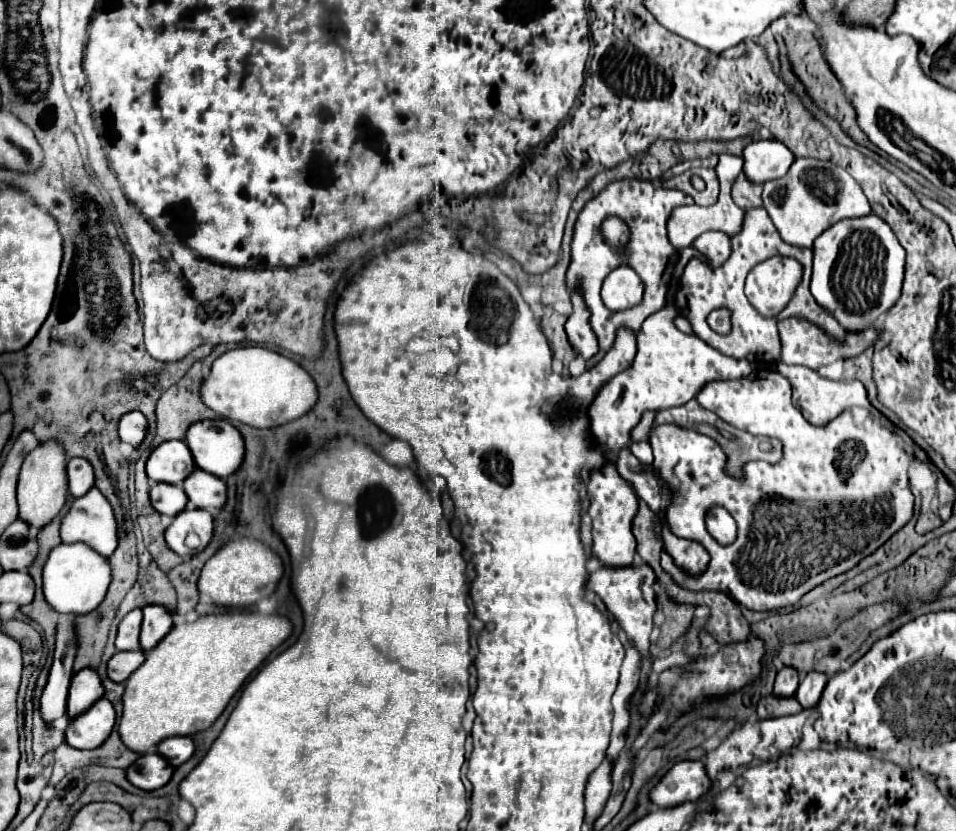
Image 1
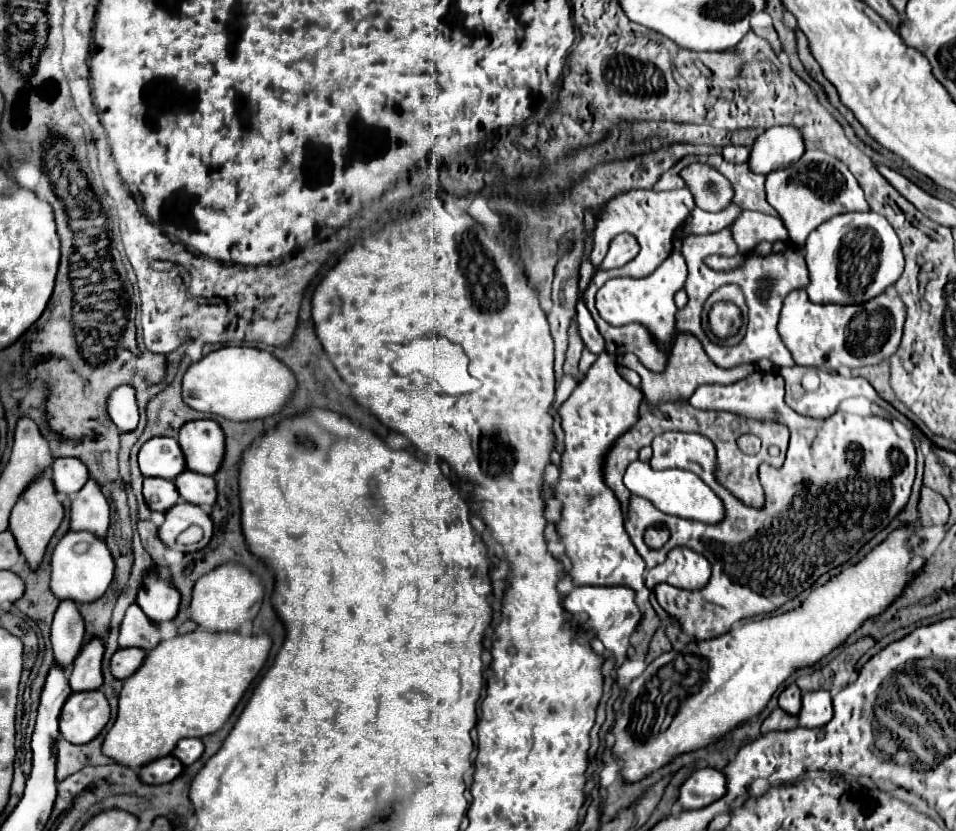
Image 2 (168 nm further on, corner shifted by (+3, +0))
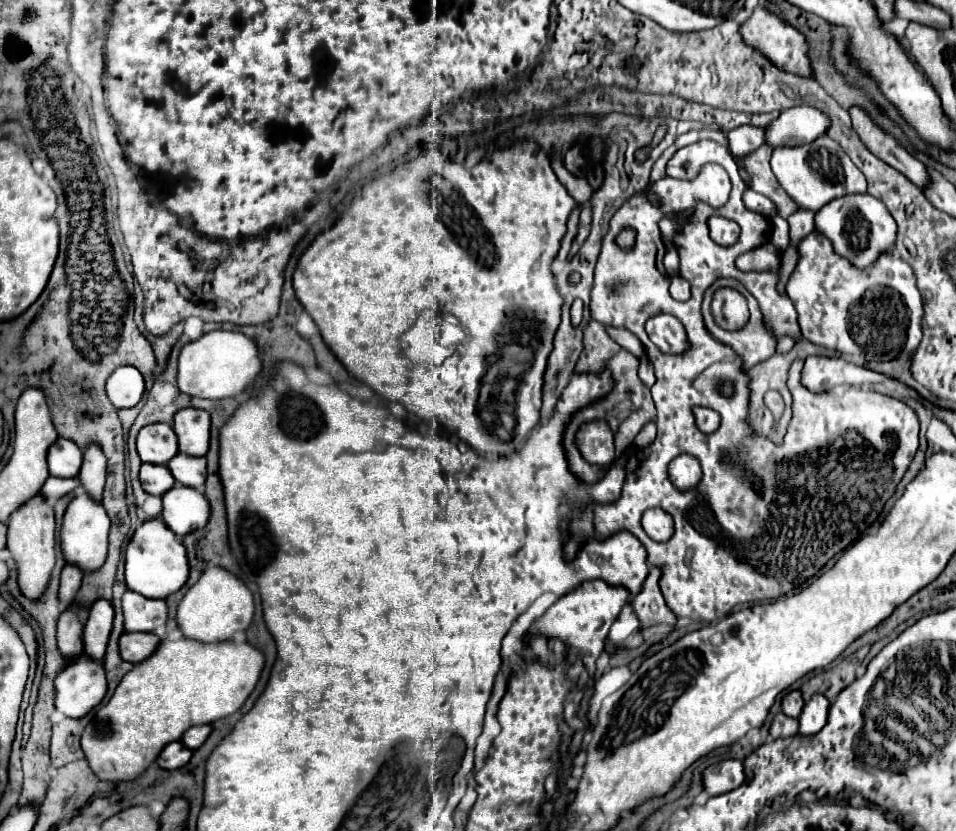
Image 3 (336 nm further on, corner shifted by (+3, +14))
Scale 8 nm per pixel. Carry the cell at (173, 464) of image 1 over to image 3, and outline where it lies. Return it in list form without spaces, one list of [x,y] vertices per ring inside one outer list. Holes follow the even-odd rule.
[[[149,424],[139,430],[137,452],[141,462],[167,464],[177,452],[177,434],[169,424]]]

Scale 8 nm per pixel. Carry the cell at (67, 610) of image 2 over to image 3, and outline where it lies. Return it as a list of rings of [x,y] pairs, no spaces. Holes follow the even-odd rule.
[[[67,564],[61,572],[61,586],[59,586],[59,602],[63,606],[73,606],[77,600],[77,592],[79,592],[79,584],[83,580],[83,572],[77,566]]]

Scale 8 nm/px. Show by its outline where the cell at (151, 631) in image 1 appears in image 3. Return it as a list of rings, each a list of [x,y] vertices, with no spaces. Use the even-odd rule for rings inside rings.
[[[149,520],[135,530],[125,556],[125,580],[129,590],[143,594],[145,598],[167,598],[185,584],[187,576],[189,566],[185,548],[175,540],[175,534],[163,522]]]

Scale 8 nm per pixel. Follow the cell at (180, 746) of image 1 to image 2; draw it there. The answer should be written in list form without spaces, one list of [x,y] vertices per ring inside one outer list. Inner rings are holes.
[[[185,738],[173,750],[173,756],[183,762],[183,766],[193,764],[203,754],[203,742],[199,738]]]

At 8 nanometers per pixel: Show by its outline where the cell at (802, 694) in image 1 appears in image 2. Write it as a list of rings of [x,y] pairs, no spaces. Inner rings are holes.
[[[807,692],[803,696],[803,708],[799,712],[799,726],[823,728],[833,718],[833,702],[829,692]]]

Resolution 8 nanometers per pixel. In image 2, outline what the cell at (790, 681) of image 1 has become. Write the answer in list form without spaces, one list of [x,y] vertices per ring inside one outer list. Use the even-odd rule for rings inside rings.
[[[791,684],[789,688],[785,688],[785,690],[781,692],[781,696],[779,696],[779,706],[781,706],[781,710],[785,710],[787,714],[797,716],[799,710],[801,710],[801,690],[799,690],[795,684]]]

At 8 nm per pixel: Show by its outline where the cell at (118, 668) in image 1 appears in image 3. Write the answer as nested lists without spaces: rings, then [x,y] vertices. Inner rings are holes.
[[[123,634],[119,640],[119,654],[125,662],[137,664],[139,660],[145,660],[153,654],[157,648],[159,638],[155,634]]]

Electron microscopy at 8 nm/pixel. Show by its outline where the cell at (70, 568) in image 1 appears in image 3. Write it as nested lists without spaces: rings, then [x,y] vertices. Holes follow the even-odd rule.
[[[77,494],[73,502],[69,504],[63,524],[61,524],[61,552],[67,564],[75,564],[83,572],[95,572],[101,568],[101,564],[107,558],[107,546],[109,546],[109,528],[111,520],[101,504],[95,504],[87,494]]]

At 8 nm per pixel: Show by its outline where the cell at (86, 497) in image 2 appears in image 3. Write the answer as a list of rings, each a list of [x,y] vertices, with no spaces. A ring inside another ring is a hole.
[[[91,444],[83,450],[83,466],[79,472],[79,486],[85,494],[89,494],[95,502],[101,502],[105,488],[105,456],[99,446]]]

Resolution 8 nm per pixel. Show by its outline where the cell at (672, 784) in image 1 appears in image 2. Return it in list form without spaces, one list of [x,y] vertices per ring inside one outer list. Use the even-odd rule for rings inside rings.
[[[703,768],[685,780],[685,784],[679,790],[679,802],[687,810],[705,808],[719,800],[721,796],[725,796],[725,792],[727,792],[725,774],[715,768]]]

